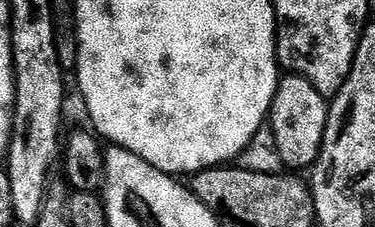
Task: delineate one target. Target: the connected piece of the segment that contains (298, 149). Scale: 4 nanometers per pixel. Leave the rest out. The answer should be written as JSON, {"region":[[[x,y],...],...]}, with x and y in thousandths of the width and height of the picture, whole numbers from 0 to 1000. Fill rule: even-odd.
{"region":[[[776,322],[747,361],[723,467],[717,568],[736,612],[741,674],[757,731],[821,740],[837,722],[856,656],[877,476],[869,423],[819,344]]]}

